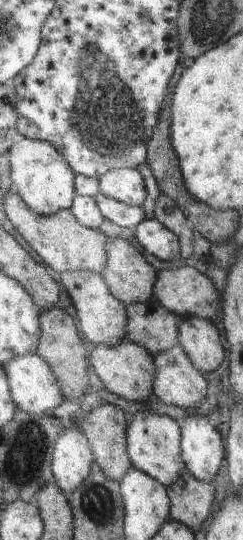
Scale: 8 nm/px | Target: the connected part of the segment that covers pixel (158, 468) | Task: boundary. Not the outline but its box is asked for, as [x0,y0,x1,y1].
[126,410,187,488]

